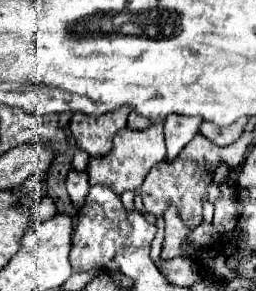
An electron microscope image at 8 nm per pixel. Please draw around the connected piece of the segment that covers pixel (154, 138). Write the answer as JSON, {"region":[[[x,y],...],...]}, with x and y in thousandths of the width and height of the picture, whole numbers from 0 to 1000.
{"region":[[[602,416],[602,430],[578,436],[570,450],[508,450],[508,443],[461,450],[461,464],[445,471],[445,505],[438,505],[438,519],[422,533],[352,540],[352,553],[344,553],[352,636],[430,643],[461,670],[477,670],[484,656],[547,649],[547,636],[555,636],[563,608],[578,601],[578,588],[609,560],[641,553],[641,540],[648,540],[648,498],[641,498],[633,436],[641,436],[633,416]]]}

